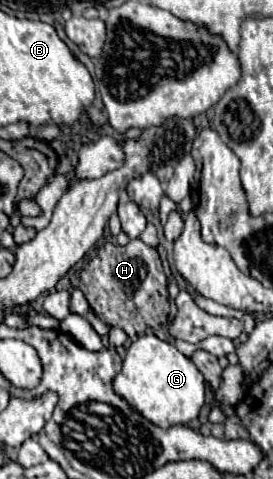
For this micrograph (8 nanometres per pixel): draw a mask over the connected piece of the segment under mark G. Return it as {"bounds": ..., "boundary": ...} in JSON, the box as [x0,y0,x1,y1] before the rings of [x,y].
{"bounds":[113,335,205,429],"boundary":[[[143,335],[133,341],[123,359],[121,373],[113,381],[113,389],[145,419],[163,429],[197,419],[205,403],[205,381],[195,363],[177,347],[155,335]]]}

